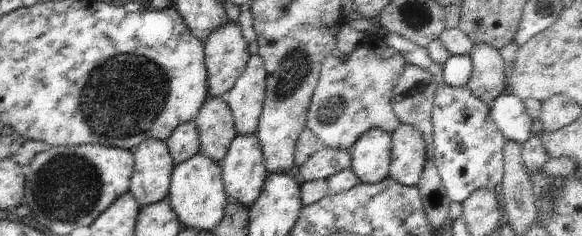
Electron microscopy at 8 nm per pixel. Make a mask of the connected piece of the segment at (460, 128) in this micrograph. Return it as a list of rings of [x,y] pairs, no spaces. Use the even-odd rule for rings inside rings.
[[[382,32],[388,46],[398,49],[408,64],[417,64],[435,76],[438,81],[432,109],[434,158],[445,193],[452,202],[463,203],[475,190],[498,191],[504,178],[503,148],[506,138],[496,123],[489,118],[489,106],[474,96],[467,86],[448,86],[443,82],[443,65],[435,63],[427,48],[412,42],[404,36]]]

